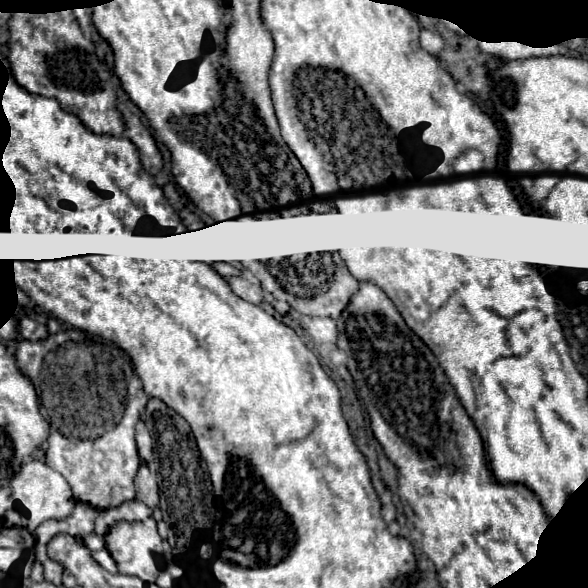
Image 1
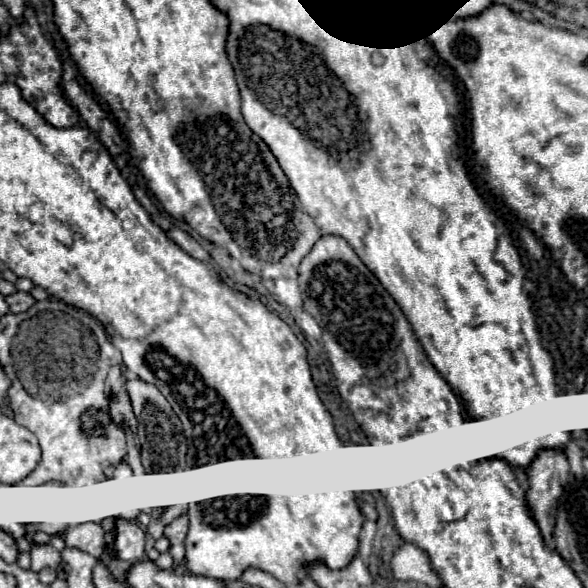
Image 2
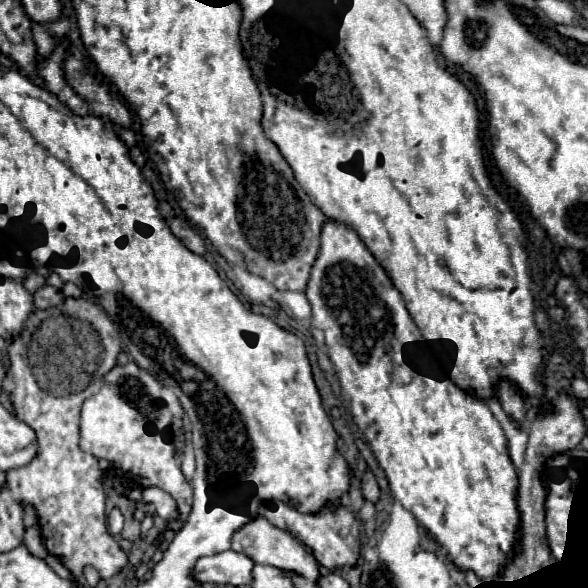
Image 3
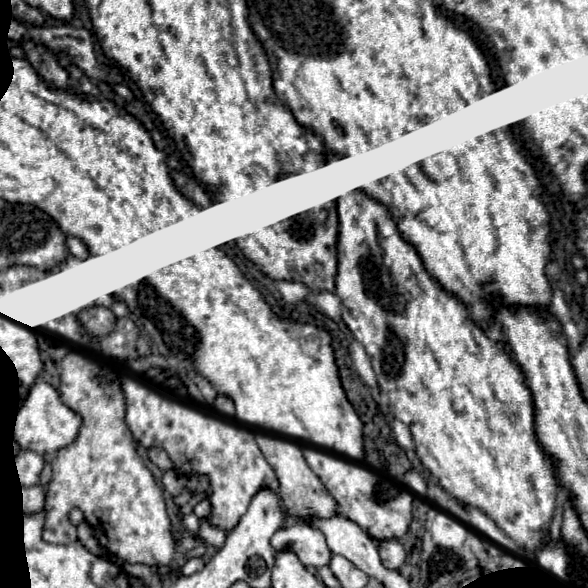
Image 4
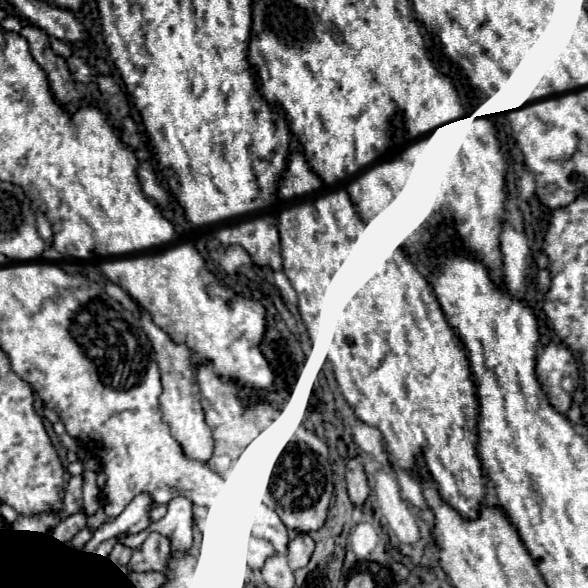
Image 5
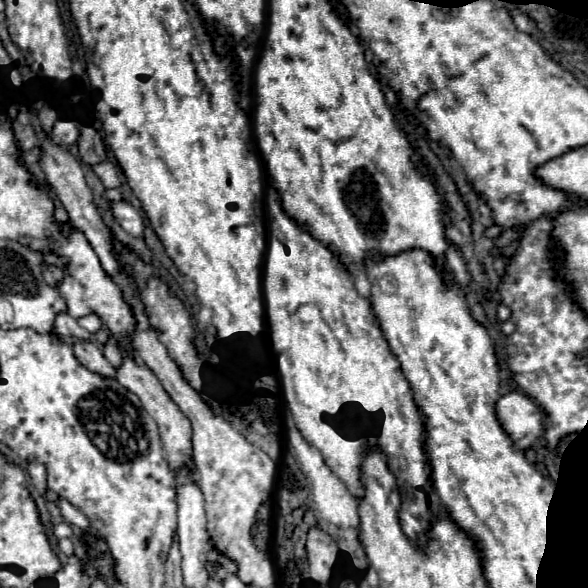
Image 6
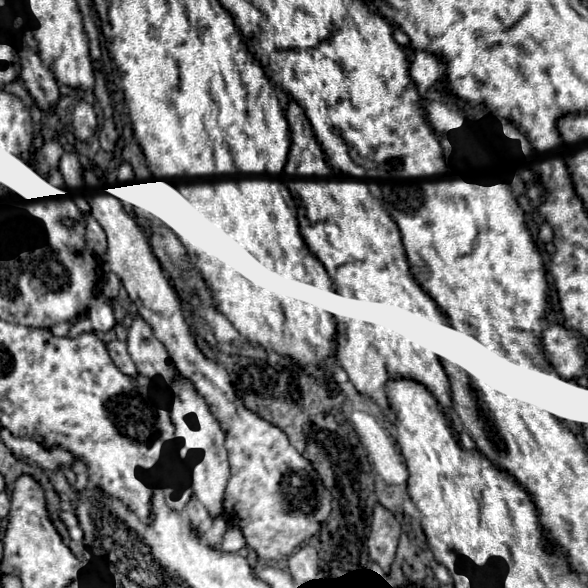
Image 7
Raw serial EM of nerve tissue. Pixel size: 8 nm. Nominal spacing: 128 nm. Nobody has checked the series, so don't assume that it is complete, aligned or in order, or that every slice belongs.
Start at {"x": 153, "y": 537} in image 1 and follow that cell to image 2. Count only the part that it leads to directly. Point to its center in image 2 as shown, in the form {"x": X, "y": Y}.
{"x": 130, "y": 545}

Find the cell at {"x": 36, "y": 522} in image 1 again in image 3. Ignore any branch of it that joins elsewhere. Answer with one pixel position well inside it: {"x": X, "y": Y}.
{"x": 3, "y": 443}

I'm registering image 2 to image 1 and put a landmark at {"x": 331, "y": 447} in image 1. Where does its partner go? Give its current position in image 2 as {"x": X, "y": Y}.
{"x": 303, "y": 397}

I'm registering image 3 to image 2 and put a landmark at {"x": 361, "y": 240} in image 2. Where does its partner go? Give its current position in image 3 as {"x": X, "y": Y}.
{"x": 375, "y": 244}

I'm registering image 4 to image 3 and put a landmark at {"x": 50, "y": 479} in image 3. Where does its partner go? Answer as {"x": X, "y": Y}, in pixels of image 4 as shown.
{"x": 107, "y": 460}

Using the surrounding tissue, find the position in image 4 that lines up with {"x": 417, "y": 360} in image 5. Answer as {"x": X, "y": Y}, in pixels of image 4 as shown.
{"x": 461, "y": 366}

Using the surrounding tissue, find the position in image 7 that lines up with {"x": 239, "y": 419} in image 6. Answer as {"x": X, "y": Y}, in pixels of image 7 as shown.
{"x": 256, "y": 393}

